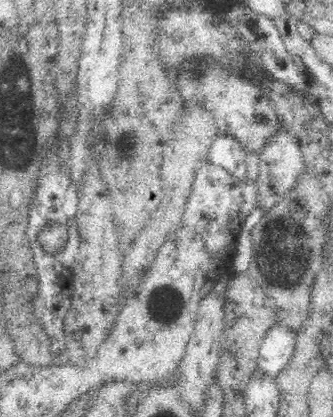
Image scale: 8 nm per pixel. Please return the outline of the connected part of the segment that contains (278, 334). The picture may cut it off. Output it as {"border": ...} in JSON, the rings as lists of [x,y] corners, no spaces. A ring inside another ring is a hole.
{"border":[[[275,324],[267,332],[261,344],[261,354],[259,354],[259,368],[267,376],[275,378],[283,370],[283,366],[291,360],[293,348],[296,346],[296,335],[295,331],[291,332],[281,324]]]}

